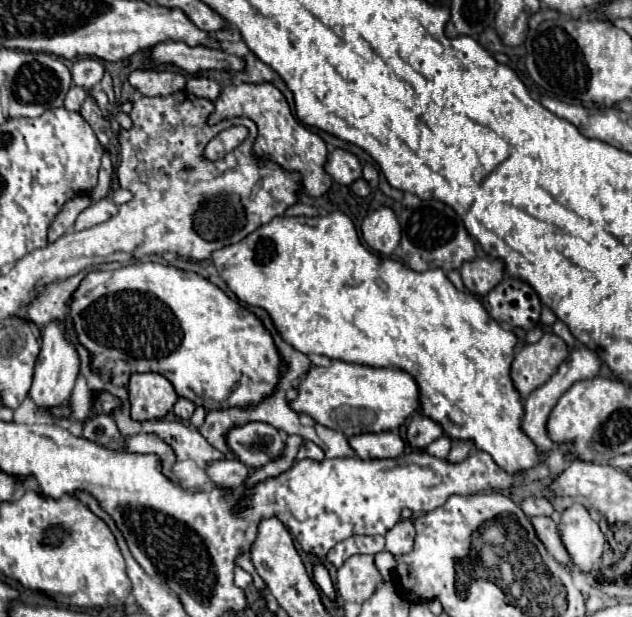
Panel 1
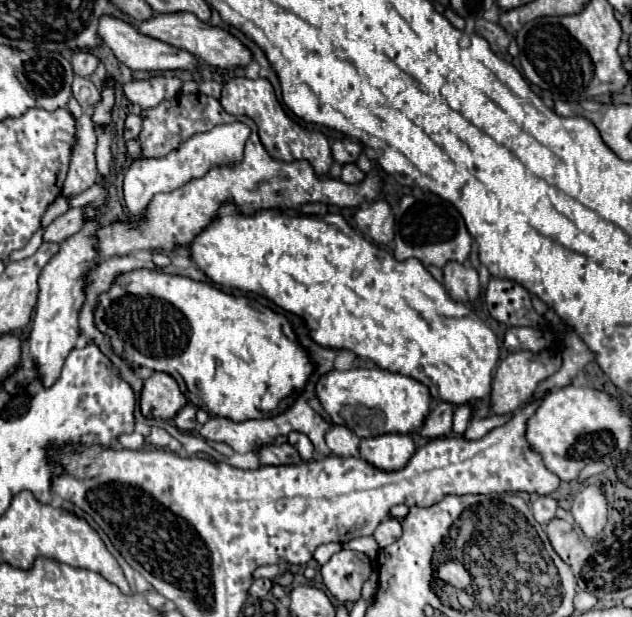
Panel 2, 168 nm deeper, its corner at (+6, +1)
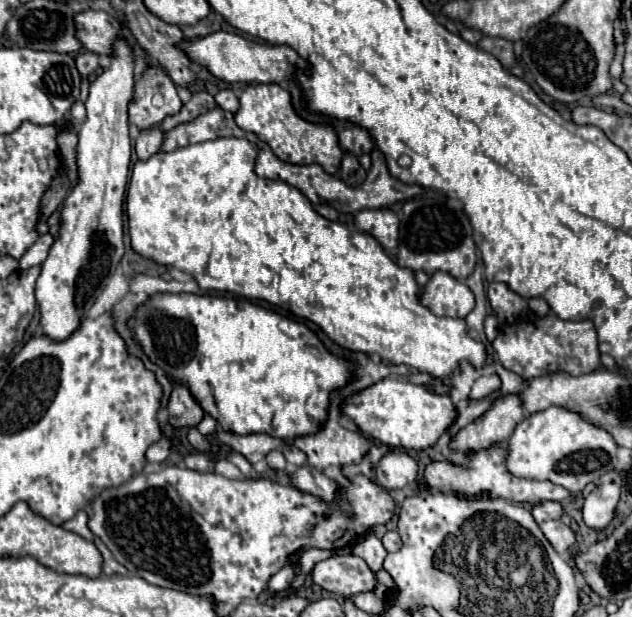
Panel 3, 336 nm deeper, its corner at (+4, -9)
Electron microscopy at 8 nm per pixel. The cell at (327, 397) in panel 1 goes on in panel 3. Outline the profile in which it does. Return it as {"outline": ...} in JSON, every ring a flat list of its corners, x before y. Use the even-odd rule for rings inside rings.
{"outline":[[383,379,377,385,353,395,343,405,343,413,351,417,363,435,369,435,385,445,405,449,429,449,455,423,455,405,449,395,435,393,429,387,399,379]]}

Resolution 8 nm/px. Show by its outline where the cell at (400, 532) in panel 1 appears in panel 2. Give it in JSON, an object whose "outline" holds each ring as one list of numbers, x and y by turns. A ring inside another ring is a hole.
{"outline":[[395,517,385,519,385,521,377,527,377,531,375,531,373,537,375,537,377,545,383,549,383,547,391,545,393,541,397,541,397,539,401,537,401,523,399,523]]}

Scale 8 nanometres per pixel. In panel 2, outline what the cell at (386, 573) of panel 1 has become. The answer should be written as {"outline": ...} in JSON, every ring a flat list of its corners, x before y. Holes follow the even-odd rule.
{"outline":[[359,537,359,539,353,539,353,541,345,543,343,547,345,547,345,549,353,549,353,551,365,553,365,555,371,559,371,563,375,563,377,553,379,553,379,545,377,545,377,541,375,541,373,537]]}

